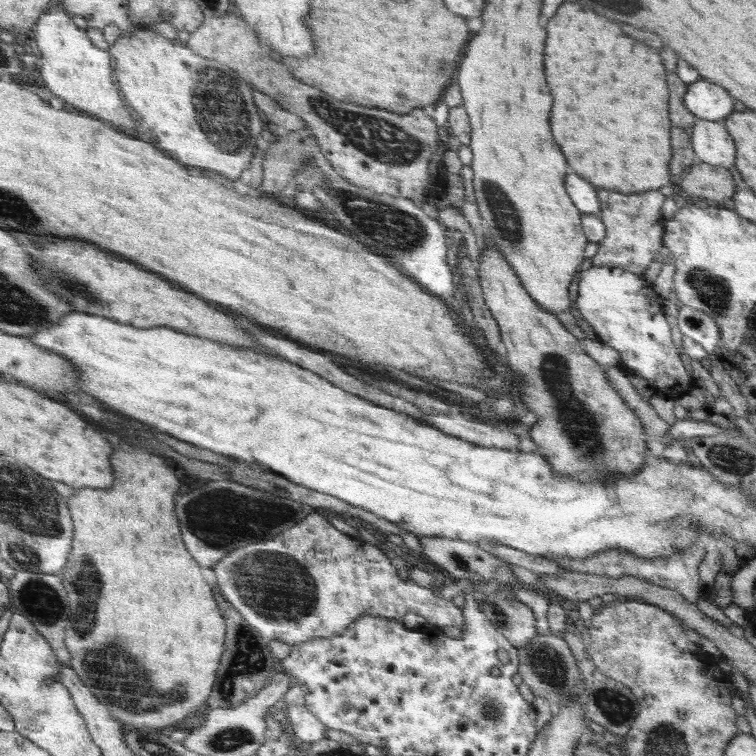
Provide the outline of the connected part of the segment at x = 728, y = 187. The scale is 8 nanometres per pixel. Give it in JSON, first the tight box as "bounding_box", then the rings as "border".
{"bounding_box":[679,162,736,205],"border":[[[704,162],[688,168],[679,186],[688,198],[710,198],[721,205],[726,204],[726,198],[736,194],[736,184],[730,172],[724,167]]]}

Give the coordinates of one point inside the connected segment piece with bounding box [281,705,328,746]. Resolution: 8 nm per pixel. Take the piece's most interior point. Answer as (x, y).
(306, 729)

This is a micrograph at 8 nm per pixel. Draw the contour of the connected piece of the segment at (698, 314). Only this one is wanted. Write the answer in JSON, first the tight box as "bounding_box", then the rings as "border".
{"bounding_box":[677,305,721,354],"border":[[[680,305],[677,325],[683,336],[693,338],[700,346],[706,349],[706,353],[714,354],[717,352],[721,339],[721,330],[714,317],[711,317],[708,313],[702,312],[697,308],[688,305]]]}

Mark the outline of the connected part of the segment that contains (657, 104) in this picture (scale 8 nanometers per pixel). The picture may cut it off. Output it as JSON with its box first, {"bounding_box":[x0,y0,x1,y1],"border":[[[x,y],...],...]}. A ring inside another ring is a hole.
{"bounding_box":[546,4,672,194],"border":[[[562,4],[556,16],[548,22],[546,30],[550,32],[550,40],[546,40],[546,76],[550,76],[550,88],[554,88],[554,116],[550,116],[550,124],[554,124],[554,136],[558,136],[558,144],[562,144],[562,148],[566,148],[566,156],[570,156],[570,168],[578,172],[578,176],[584,174],[586,180],[590,180],[592,184],[624,194],[659,190],[661,186],[672,184],[668,174],[668,164],[672,160],[668,88],[666,88],[666,70],[662,66],[658,52],[654,48],[644,46],[642,42],[622,36],[622,30],[616,24],[602,26],[602,16],[594,14],[592,10],[576,12],[576,4]],[[574,38],[580,38],[576,68],[574,68]]]}

